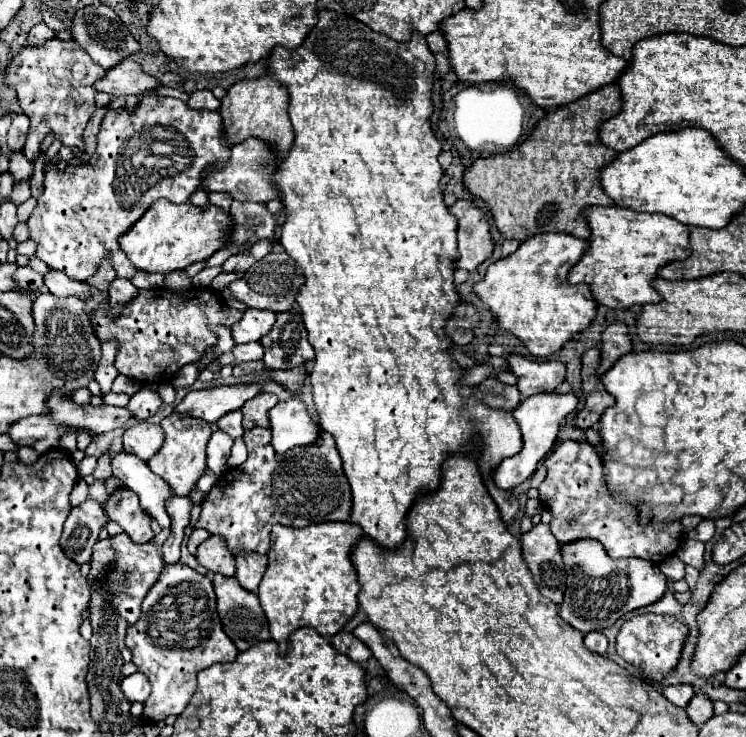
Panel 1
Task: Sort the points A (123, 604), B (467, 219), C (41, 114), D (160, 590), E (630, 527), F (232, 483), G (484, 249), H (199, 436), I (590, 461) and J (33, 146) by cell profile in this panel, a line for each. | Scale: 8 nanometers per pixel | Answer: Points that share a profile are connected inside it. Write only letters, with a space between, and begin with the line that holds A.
A
B G
C J
D
E I
F
H

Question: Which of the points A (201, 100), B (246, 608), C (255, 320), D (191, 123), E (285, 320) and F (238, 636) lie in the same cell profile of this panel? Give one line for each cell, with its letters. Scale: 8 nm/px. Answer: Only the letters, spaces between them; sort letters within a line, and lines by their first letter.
A
B F
C
D
E

